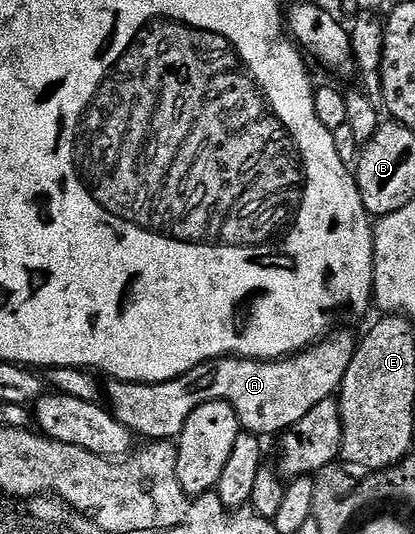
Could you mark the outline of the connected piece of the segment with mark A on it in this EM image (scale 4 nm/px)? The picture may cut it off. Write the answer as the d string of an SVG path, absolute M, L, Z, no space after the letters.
M338 330L333 333L329 338L323 338L314 344L311 348L305 348L303 352L296 352L293 356L285 357L281 360L248 360L240 356L222 356L218 360L209 360L200 366L196 366L192 370L188 370L184 374L180 374L176 378L172 378L168 382L156 382L155 384L131 384L125 380L111 379L105 385L104 392L108 397L108 407L114 416L120 422L124 422L124 426L128 426L130 432L134 433L135 437L145 439L150 442L170 442L181 434L184 430L184 422L188 422L188 418L192 414L192 410L196 410L200 406L204 406L210 400L223 400L232 406L232 410L236 410L238 415L239 425L247 432L253 432L259 438L267 438L266 436L277 437L279 434L291 428L296 422L300 422L300 418L304 418L304 414L308 414L308 410L312 410L312 406L320 406L320 402L331 399L337 393L338 389L342 386L342 379L344 374L348 374L348 366L354 357L354 350L356 347L356 336L350 332L342 332Z

